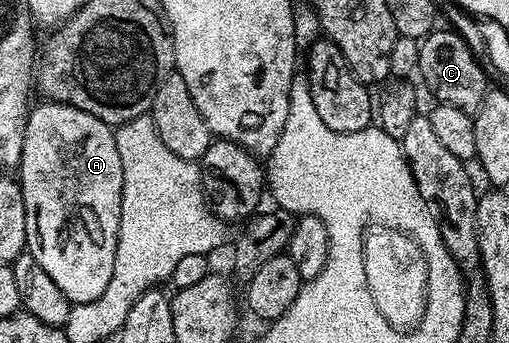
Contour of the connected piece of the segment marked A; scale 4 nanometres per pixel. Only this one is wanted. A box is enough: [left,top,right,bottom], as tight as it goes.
[20,102,124,305]

